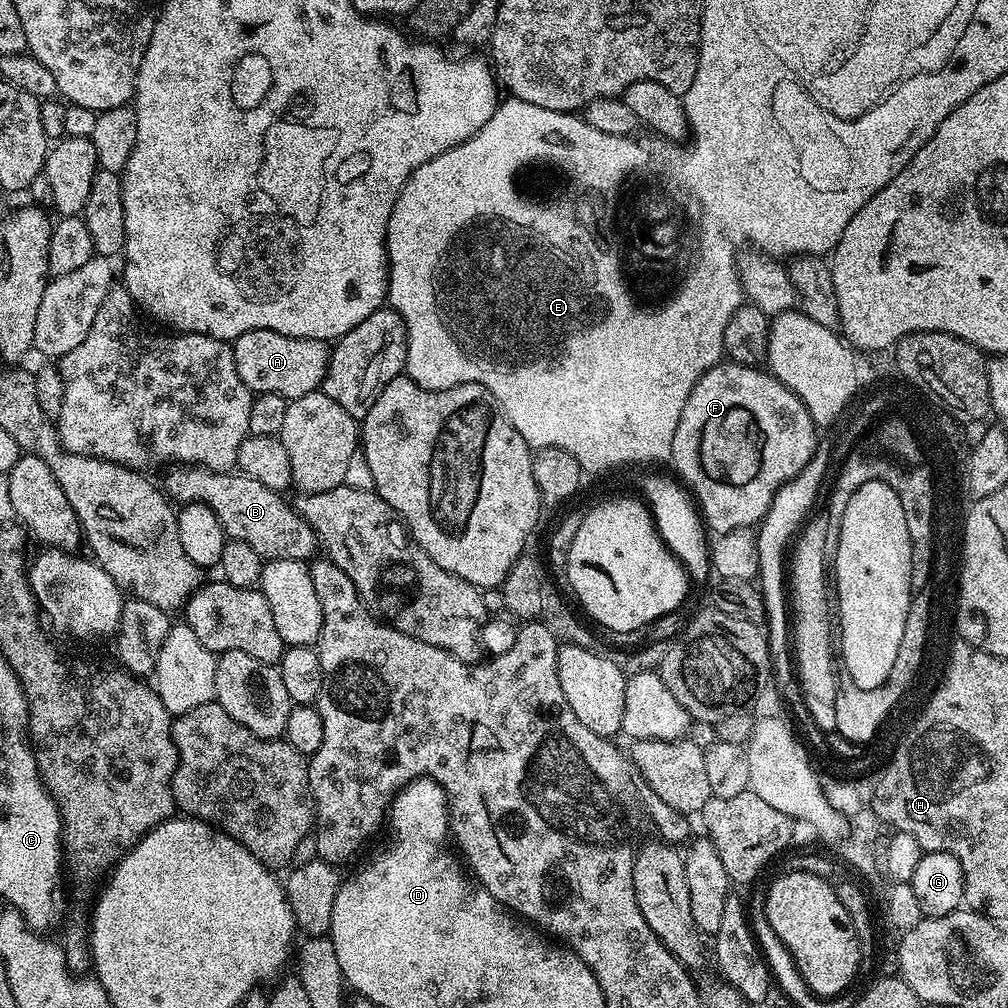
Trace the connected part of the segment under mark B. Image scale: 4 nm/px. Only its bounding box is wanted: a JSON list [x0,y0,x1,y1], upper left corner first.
[162,466,317,562]

